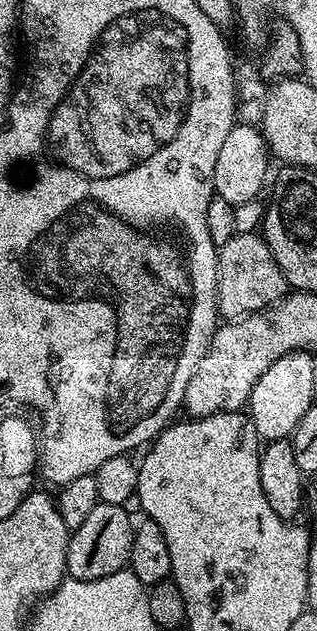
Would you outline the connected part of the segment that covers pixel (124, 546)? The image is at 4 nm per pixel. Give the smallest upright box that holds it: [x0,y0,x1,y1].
[66,504,135,581]

